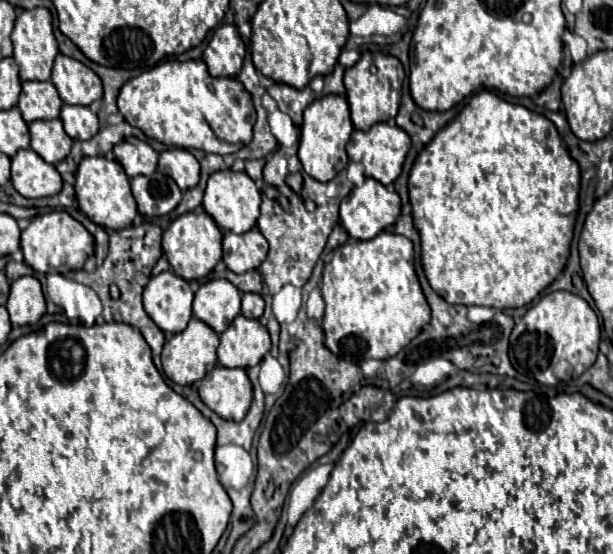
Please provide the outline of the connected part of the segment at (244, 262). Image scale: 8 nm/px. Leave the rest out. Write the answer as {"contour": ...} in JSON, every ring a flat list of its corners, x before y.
{"contour":[[250,229,242,235,224,233,224,263,234,273,246,273,256,269,268,255,268,241,258,229]]}

